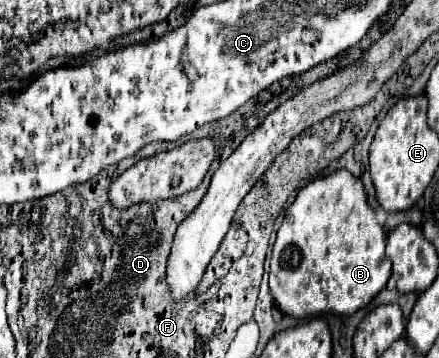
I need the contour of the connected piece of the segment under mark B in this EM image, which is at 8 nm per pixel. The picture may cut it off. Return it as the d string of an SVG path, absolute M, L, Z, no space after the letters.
M340 169L314 179L300 189L294 203L286 209L276 235L270 261L274 303L282 313L296 319L302 309L352 315L368 305L392 275L390 261L384 257L384 245L386 231L378 223L358 177Z

